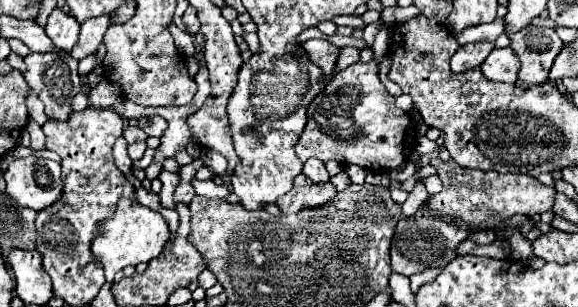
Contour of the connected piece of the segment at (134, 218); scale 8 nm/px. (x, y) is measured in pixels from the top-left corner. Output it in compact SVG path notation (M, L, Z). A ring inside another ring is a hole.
M119 199L117 211L111 219L107 219L103 225L103 235L95 237L93 241L93 255L95 259L105 267L105 277L107 283L113 283L113 275L127 265L139 265L139 263L149 263L151 259L159 257L163 251L165 243L171 237L169 225L165 217L157 211L151 211L149 207L139 205L135 199Z

